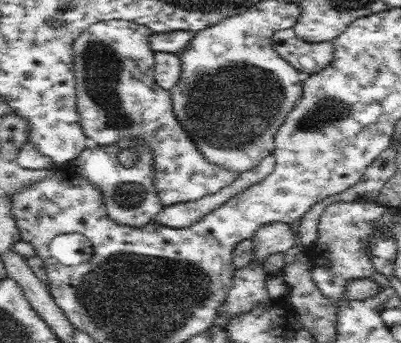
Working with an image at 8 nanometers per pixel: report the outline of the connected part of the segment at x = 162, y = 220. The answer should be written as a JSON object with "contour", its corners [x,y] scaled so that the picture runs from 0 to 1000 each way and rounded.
{"contour":[[[666,452],[666,458],[656,458],[656,469],[646,469],[646,481],[636,493],[596,504],[596,516],[576,539],[556,545],[546,563],[501,574],[496,586],[486,580],[486,586],[461,586],[461,592],[436,592],[436,598],[406,603],[406,615],[382,644],[392,656],[411,656],[411,662],[431,662],[431,668],[471,662],[471,656],[491,650],[496,638],[506,638],[516,621],[551,603],[561,586],[571,586],[591,563],[611,557],[616,545],[626,545],[626,539],[646,534],[651,522],[661,522],[666,510],[676,510],[681,493],[686,493],[686,458]]]}

